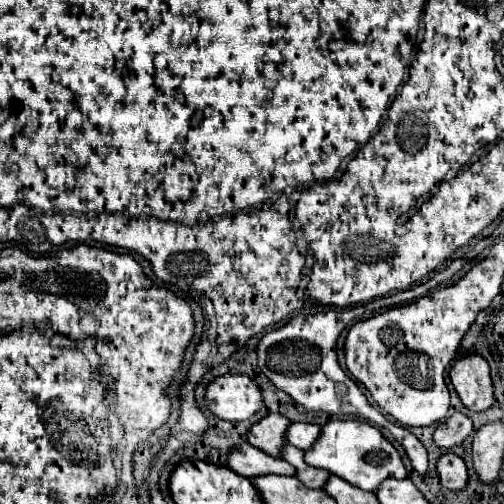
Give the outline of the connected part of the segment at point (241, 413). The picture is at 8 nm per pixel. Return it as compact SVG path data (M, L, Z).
M224 374L208 384L204 402L220 420L238 422L254 416L262 408L262 392L248 376Z

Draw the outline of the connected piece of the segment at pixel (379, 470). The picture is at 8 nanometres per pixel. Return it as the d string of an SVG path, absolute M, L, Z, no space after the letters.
M336 418L326 422L316 438L316 444L304 452L304 460L308 466L328 470L362 490L376 490L386 478L406 478L406 468L396 448L378 428L358 418Z

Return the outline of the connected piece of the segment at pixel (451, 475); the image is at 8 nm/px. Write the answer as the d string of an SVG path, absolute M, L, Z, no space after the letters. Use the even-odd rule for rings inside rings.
M446 452L438 458L436 470L440 476L440 484L448 490L460 490L468 482L468 470L464 460L452 452Z

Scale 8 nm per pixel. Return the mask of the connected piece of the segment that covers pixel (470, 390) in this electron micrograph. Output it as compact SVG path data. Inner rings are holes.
M466 354L450 368L450 382L462 404L472 412L484 412L494 404L488 362L480 354Z

